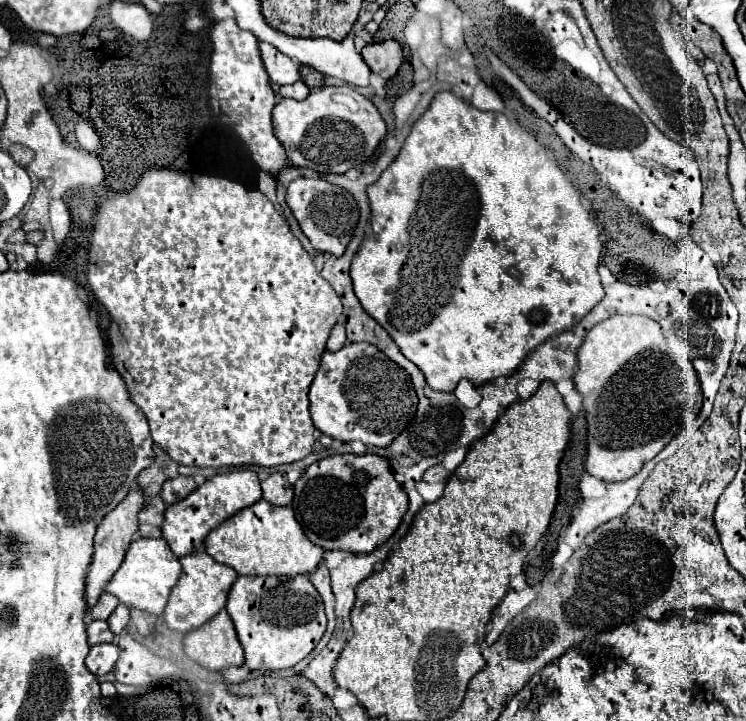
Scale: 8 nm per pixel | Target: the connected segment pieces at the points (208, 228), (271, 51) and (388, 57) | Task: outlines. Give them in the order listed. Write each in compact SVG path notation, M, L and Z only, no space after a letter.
M148 169L140 181L136 183L136 187L128 193L112 193L106 195L106 193L96 193L92 195L90 201L84 201L86 207L90 207L88 203L94 205L94 215L90 219L94 219L92 223L92 231L90 231L90 237L88 237L88 243L90 243L90 249L88 249L88 285L94 293L94 297L106 307L106 311L110 313L112 317L112 323L110 323L110 331L108 331L108 337L110 337L110 353L112 353L112 363L116 367L116 371L122 375L122 379L126 381L126 387L128 387L128 393L132 397L132 401L142 409L142 413L146 415L148 419L148 425L150 425L150 433L152 433L152 439L158 447L162 447L174 461L178 461L180 465L196 465L196 467L236 467L236 465L260 465L260 467L276 467L276 465L282 465L282 463L294 463L302 457L306 457L310 451L312 451L312 445L314 445L314 423L310 419L310 413L308 413L308 389L314 381L314 375L318 371L318 365L320 365L320 357L326 349L326 341L330 337L330 331L332 327L338 323L338 317L342 315L342 303L336 295L336 291L332 289L332 285L316 271L314 263L312 263L312 257L304 251L302 243L298 241L298 237L292 233L292 229L288 227L286 219L276 211L276 207L272 205L272 201L258 189L248 189L246 185L242 185L240 181L234 181L234 179L226 179L222 175L208 175L208 173L186 173L186 171L174 171L174 169Z
M260 43L260 55L266 67L266 73L274 85L292 85L300 79L298 65L290 57L282 55L276 47L268 43Z
M384 41L384 43L370 43L362 49L362 57L368 63L368 67L382 75L384 79L390 79L398 67L404 61L402 47L396 41Z

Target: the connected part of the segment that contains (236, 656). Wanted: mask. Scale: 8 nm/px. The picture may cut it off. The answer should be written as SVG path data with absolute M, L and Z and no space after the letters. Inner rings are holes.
M222 609L216 613L204 627L190 631L184 635L184 651L186 655L206 667L208 671L220 671L230 665L242 665L244 653L242 645L232 629L232 619Z

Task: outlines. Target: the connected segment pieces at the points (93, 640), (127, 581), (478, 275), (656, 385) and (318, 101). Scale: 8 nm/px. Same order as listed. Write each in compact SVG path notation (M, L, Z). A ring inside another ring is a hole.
M90 621L88 623L88 643L98 645L98 643L110 643L112 641L112 631L108 629L106 621Z
M162 537L136 539L130 543L128 553L126 553L120 569L110 579L106 591L110 595L118 597L120 603L124 603L126 607L140 609L140 611L146 611L152 615L162 615L162 611L168 603L170 589L176 585L180 571L182 571L182 567L178 563L178 557L168 549L168 543Z
M440 91L434 95L428 109L412 125L400 153L380 175L380 179L368 187L368 199L372 209L372 233L364 239L360 251L356 251L352 259L350 277L354 281L354 293L360 299L364 311L388 331L388 335L404 353L404 357L410 359L424 373L426 383L436 391L450 393L456 389L456 383L460 379L468 379L478 387L496 377L510 375L518 369L518 365L534 347L542 345L548 337L554 337L560 331L572 329L604 297L604 289L598 275L602 251L602 245L598 241L598 229L590 221L590 213L584 209L574 185L560 171L560 167L548 155L548 151L536 141L536 137L528 133L522 125L518 125L514 119L508 119L504 113L480 111L452 91ZM510 267L516 267L520 275L510 275Z
M614 315L590 329L578 349L578 371L572 381L582 395L588 423L588 455L584 467L602 481L624 481L636 475L644 463L656 457L682 429L684 403L678 389L676 365L664 353L664 335L654 319L638 315Z
M322 85L302 101L282 99L272 111L272 125L290 163L314 167L322 175L346 173L350 167L362 165L386 135L386 123L374 103L350 85Z

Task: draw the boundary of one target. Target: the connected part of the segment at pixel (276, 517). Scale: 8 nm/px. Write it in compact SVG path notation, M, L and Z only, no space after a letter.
M264 499L228 519L224 527L216 527L208 535L204 549L212 559L232 567L238 575L308 575L322 561L324 553L304 535L292 507L276 507Z

